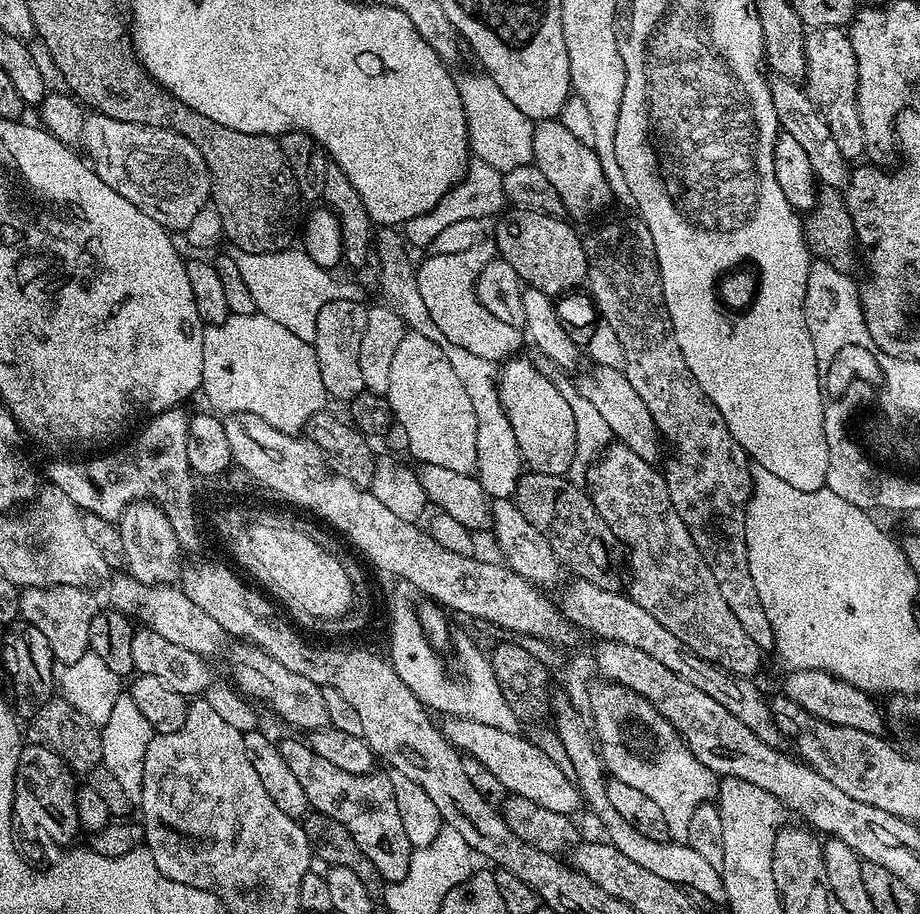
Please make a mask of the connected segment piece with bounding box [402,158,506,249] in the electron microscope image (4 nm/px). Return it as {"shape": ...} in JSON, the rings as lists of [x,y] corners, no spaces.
{"shape":[[[477,158],[469,159],[468,169],[464,172],[464,177],[448,191],[434,206],[434,210],[426,210],[426,214],[418,214],[418,218],[407,220],[402,225],[402,235],[405,241],[413,248],[427,249],[450,226],[450,222],[463,222],[470,218],[488,222],[499,217],[505,211],[506,201],[504,198],[504,173],[494,170],[490,162],[482,162]]]}

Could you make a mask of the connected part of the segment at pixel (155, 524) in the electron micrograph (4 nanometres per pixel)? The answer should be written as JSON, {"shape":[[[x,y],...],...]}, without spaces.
{"shape":[[[129,502],[118,521],[127,571],[143,584],[172,584],[181,575],[182,549],[164,511],[154,502]]]}

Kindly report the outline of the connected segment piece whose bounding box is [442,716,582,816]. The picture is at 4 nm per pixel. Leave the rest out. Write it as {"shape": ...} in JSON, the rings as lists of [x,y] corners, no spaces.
{"shape":[[[459,716],[447,717],[443,722],[446,739],[464,756],[478,758],[478,762],[502,782],[505,793],[530,798],[530,802],[538,802],[538,806],[546,806],[546,810],[554,810],[563,816],[572,816],[582,808],[575,779],[563,767],[560,769],[538,745],[531,744],[524,734],[498,730],[498,726],[485,726],[483,722],[461,720]]]}

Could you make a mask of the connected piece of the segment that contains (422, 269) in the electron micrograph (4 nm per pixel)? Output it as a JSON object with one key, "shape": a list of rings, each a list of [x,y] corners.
{"shape":[[[428,254],[415,269],[418,293],[425,302],[426,310],[436,325],[437,333],[449,340],[454,346],[462,346],[462,350],[470,350],[470,354],[478,354],[478,358],[486,358],[493,362],[507,362],[517,355],[520,347],[525,347],[526,337],[521,328],[510,326],[510,322],[502,322],[494,318],[482,302],[476,297],[476,282],[471,275],[463,276],[456,272],[453,276],[440,273],[441,257]]]}

